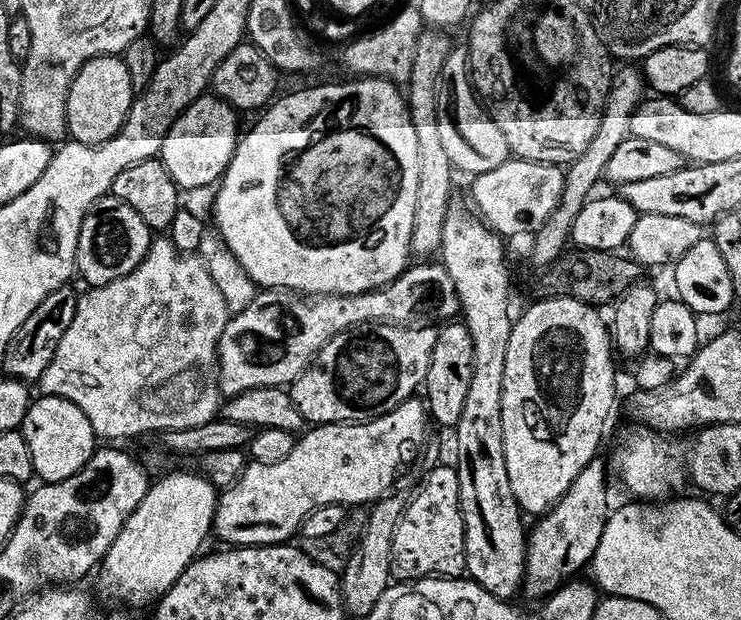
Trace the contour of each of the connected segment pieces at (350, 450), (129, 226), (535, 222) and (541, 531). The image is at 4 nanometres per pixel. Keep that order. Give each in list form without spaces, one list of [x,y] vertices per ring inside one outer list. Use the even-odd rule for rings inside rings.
[[[413,398],[373,420],[309,427],[297,439],[289,456],[282,458],[282,462],[245,463],[244,472],[238,478],[238,482],[234,482],[232,488],[225,488],[219,493],[216,513],[212,518],[214,536],[225,540],[225,545],[228,546],[283,544],[291,541],[291,536],[295,532],[297,535],[303,529],[305,518],[314,510],[318,510],[318,506],[368,506],[377,500],[383,500],[393,491],[392,483],[396,480],[396,471],[403,464],[408,464],[411,460],[413,463],[419,457],[426,443],[424,435],[428,432],[428,424],[430,425],[430,417],[425,401]]]
[[[106,195],[82,218],[82,230],[78,234],[78,250],[76,251],[76,272],[85,280],[85,285],[97,288],[103,284],[114,284],[118,278],[130,274],[146,258],[154,239],[153,229],[142,222],[142,217],[131,206],[126,206],[114,195]]]
[[[509,158],[494,170],[475,173],[471,203],[480,219],[501,238],[520,236],[523,232],[534,234],[560,200],[564,173],[565,169],[555,164]]]
[[[597,458],[574,478],[570,490],[553,508],[539,517],[536,525],[531,525],[526,536],[528,553],[524,558],[523,595],[547,598],[565,583],[575,577],[580,567],[592,559],[594,550],[598,550],[598,538],[602,538],[604,524],[608,521],[608,472],[604,469],[603,459]]]

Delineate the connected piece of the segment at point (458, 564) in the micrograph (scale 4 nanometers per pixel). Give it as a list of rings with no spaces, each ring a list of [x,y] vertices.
[[[437,463],[435,468],[429,468],[423,473],[424,485],[416,492],[416,497],[410,499],[404,505],[404,512],[400,515],[398,526],[394,530],[394,538],[390,542],[390,574],[396,582],[407,582],[410,580],[424,580],[428,576],[446,576],[449,578],[460,578],[465,575],[464,566],[464,523],[462,522],[462,510],[460,509],[460,495],[458,494],[458,474],[451,463]]]

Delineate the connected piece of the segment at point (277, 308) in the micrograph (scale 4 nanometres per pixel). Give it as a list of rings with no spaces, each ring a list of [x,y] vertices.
[[[439,262],[416,263],[384,288],[353,296],[305,296],[278,288],[257,291],[249,306],[229,315],[218,338],[216,366],[221,397],[260,387],[291,386],[334,334],[359,324],[432,326],[435,320],[451,321],[459,313],[460,303],[450,274]]]

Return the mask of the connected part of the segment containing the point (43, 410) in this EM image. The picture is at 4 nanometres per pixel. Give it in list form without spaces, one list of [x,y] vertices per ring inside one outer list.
[[[37,395],[32,404],[26,410],[26,418],[22,425],[22,431],[26,438],[26,446],[30,446],[30,458],[32,470],[39,479],[46,484],[62,482],[70,478],[78,470],[88,465],[88,460],[98,447],[98,437],[92,428],[90,418],[82,414],[82,410],[74,402],[70,402],[67,396]]]

